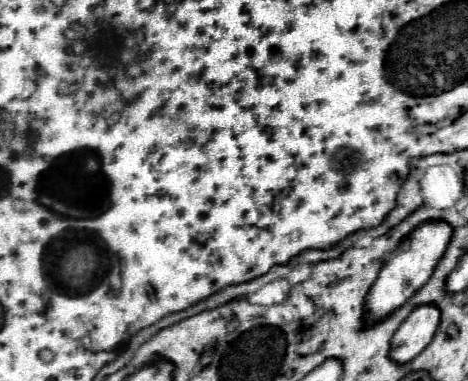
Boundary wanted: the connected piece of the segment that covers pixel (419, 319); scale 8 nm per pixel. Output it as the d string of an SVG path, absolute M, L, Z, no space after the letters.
M426 304L414 308L390 342L390 358L394 362L410 362L410 358L416 358L434 338L438 324L440 312L436 306Z

